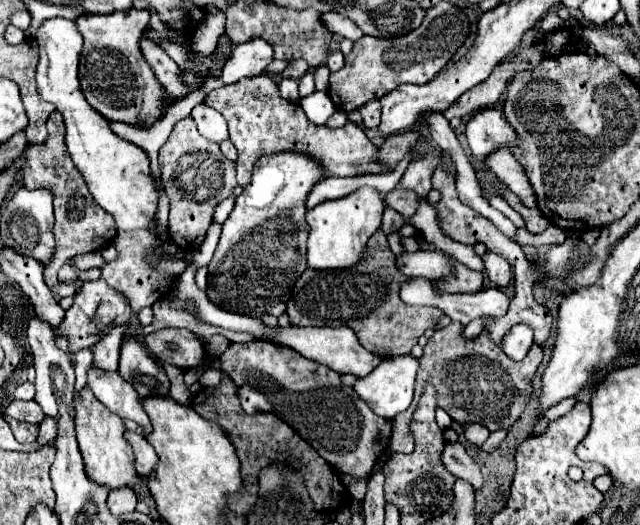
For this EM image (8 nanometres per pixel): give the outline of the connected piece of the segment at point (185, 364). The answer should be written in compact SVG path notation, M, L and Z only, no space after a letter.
M166 328L166 330L156 330L144 338L144 346L160 360L174 364L182 370L194 370L200 368L208 352L196 338L186 328Z

